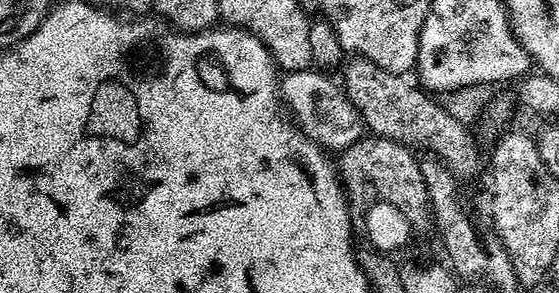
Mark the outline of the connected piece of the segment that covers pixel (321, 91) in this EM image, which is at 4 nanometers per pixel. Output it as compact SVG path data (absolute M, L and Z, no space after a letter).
M319 69L290 71L279 76L278 94L292 122L299 127L306 138L314 140L325 152L339 153L346 150L350 145L357 143L365 134L366 128L364 120L361 119L360 114L354 109L354 105L348 100L347 95L344 94L337 84L335 87L328 79L331 78Z

